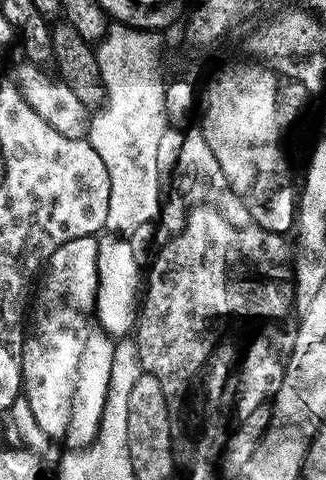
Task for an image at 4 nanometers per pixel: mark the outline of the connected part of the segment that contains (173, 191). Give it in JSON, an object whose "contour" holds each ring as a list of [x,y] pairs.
{"contour":[[[169,126],[158,142],[158,170],[162,185],[162,203],[159,223],[163,231],[175,234],[184,228],[190,209],[197,204],[210,204],[220,209],[234,226],[246,228],[252,224],[252,215],[241,196],[228,185],[228,179],[214,158],[214,150],[206,142],[203,131],[189,126],[185,129]]]}

